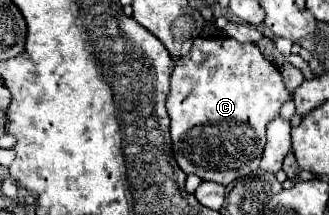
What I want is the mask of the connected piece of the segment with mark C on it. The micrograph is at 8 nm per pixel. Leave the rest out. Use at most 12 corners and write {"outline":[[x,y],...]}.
{"outline":[[195,38],[167,114],[179,168],[231,184],[259,168],[289,100],[255,44]]}

